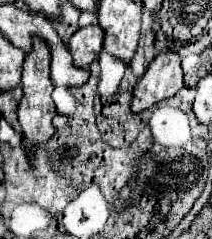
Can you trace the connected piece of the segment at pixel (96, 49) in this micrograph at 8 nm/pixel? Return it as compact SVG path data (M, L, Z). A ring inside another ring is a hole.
M87 25L81 27L71 39L69 39L69 53L73 55L73 63L81 69L87 69L95 59L99 59L99 53L103 49L105 31L99 25Z

